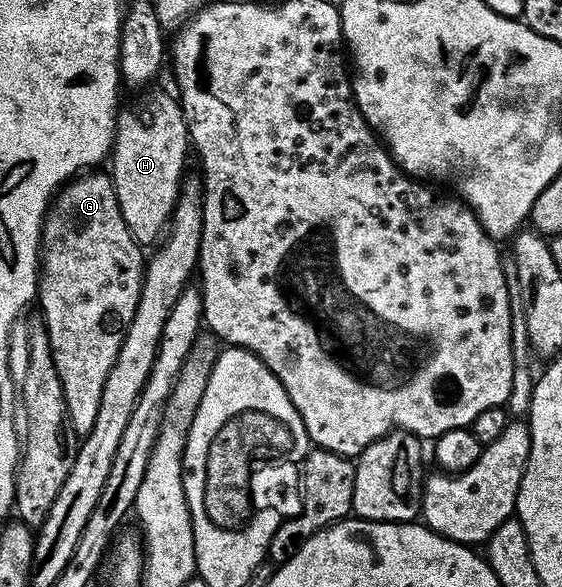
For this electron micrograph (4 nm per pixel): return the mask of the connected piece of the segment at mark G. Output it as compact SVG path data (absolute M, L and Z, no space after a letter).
M100 173L81 174L56 192L44 216L44 232L40 234L38 307L40 303L40 311L44 314L42 326L48 335L54 369L65 395L68 421L76 433L87 433L94 425L94 417L98 417L102 385L106 385L106 373L110 373L122 349L126 329L130 321L134 321L146 266L145 252L140 252L143 251L141 244L132 238L122 217L111 174L96 174Z

